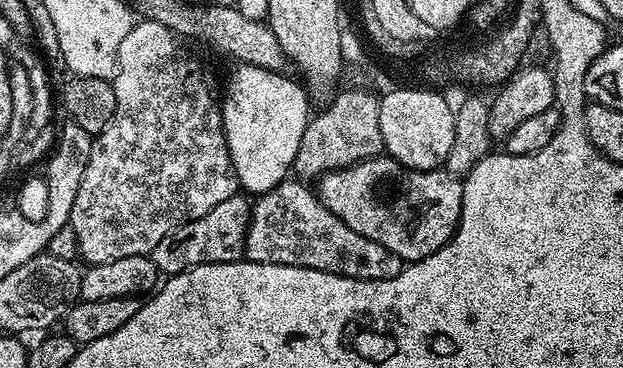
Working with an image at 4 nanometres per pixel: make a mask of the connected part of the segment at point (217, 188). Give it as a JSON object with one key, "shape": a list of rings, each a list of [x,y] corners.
{"shape":[[[141,19],[133,23],[130,34],[122,38],[122,46],[118,46],[118,58],[116,59],[116,75],[112,77],[112,89],[116,99],[114,118],[102,129],[100,135],[95,137],[90,150],[90,162],[86,162],[86,174],[82,174],[82,186],[78,186],[78,198],[74,198],[74,210],[68,219],[70,227],[74,230],[76,250],[79,259],[85,265],[101,264],[102,262],[114,262],[118,258],[130,258],[131,256],[146,256],[176,228],[181,228],[186,222],[194,218],[202,218],[202,214],[210,214],[214,206],[226,202],[226,198],[237,195],[238,185],[236,171],[230,158],[230,150],[226,146],[226,134],[220,117],[220,104],[212,97],[208,84],[204,81],[204,72],[196,60],[188,57],[188,52],[183,48],[181,41],[173,36],[166,26],[162,26],[153,20]]]}

